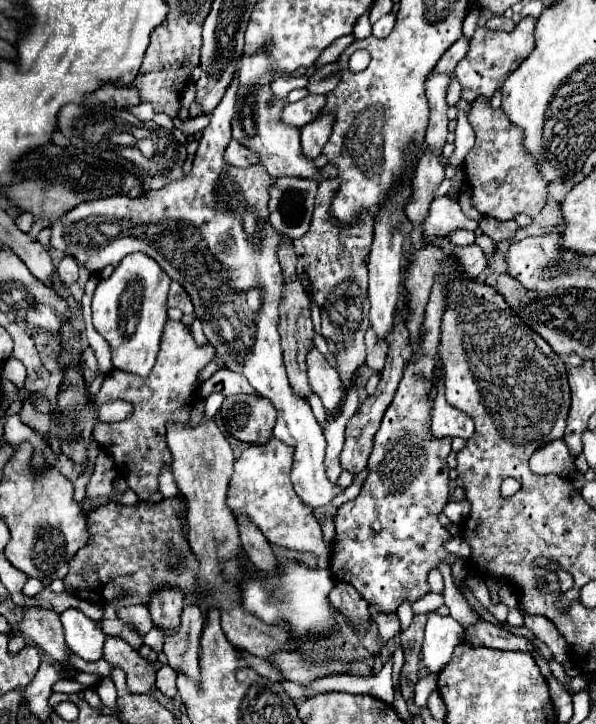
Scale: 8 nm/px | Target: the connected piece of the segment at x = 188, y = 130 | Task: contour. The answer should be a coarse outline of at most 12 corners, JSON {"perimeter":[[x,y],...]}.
{"perimeter":[[210,115],[190,118],[186,122],[174,119],[174,126],[187,136],[203,131]]}

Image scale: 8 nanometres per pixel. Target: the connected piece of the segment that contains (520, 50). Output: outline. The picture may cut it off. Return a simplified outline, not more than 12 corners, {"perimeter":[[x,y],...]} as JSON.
{"perimeter":[[534,19],[478,27],[454,75],[462,99],[490,99],[534,51]]}

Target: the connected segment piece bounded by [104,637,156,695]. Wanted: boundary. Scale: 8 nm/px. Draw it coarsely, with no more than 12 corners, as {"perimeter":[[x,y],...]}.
{"perimeter":[[108,637],[104,659],[126,673],[130,693],[150,695],[156,671],[124,639]]}

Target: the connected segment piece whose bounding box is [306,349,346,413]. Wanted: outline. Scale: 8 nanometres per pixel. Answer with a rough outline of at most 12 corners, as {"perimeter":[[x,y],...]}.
{"perimeter":[[306,357],[312,391],[326,411],[338,411],[346,387],[326,357]]}

